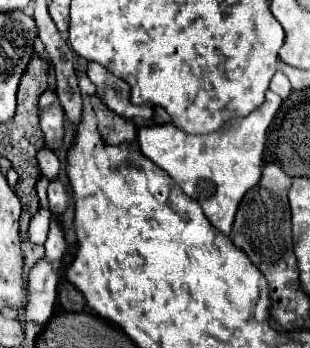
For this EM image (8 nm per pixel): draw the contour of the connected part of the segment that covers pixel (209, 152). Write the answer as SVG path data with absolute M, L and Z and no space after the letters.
M269 90L265 102L257 110L245 118L229 120L211 134L185 134L175 124L153 124L139 128L137 140L141 152L165 170L189 198L199 202L203 214L219 232L229 236L241 198L261 180L267 128L281 102L283 100Z

